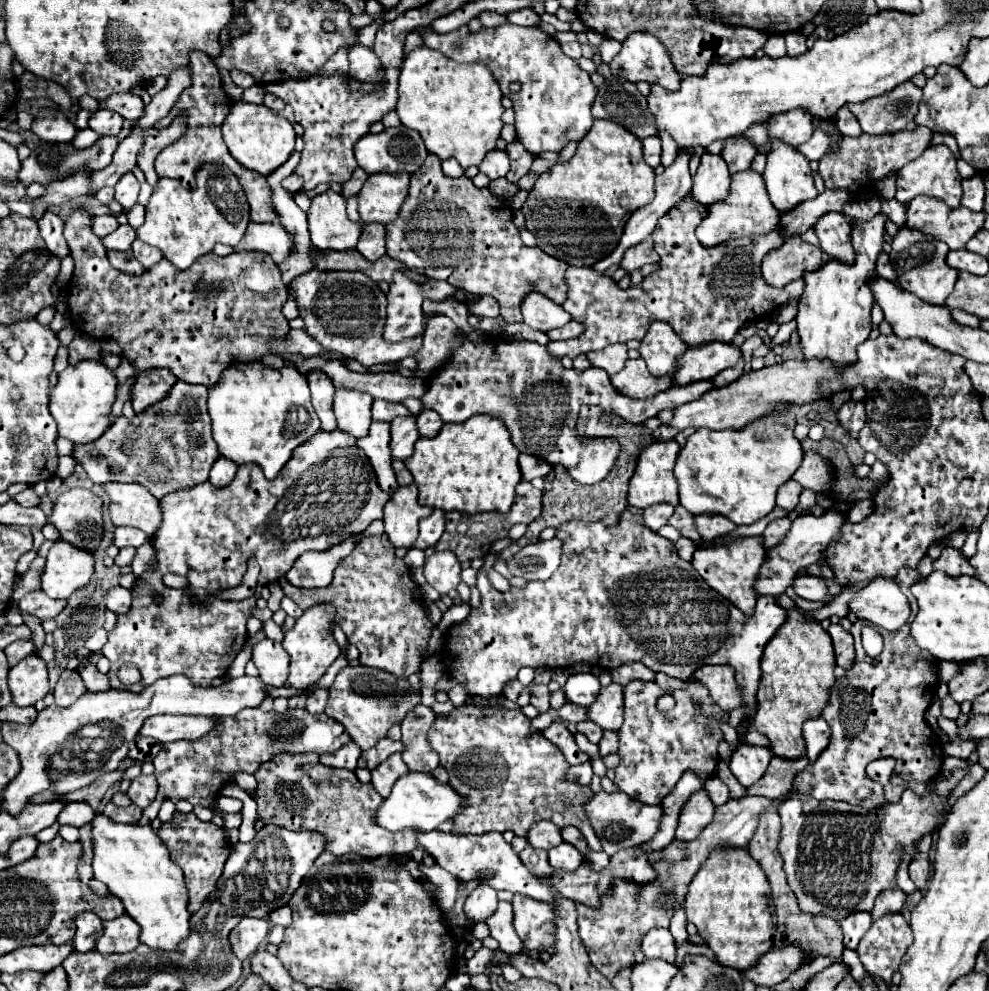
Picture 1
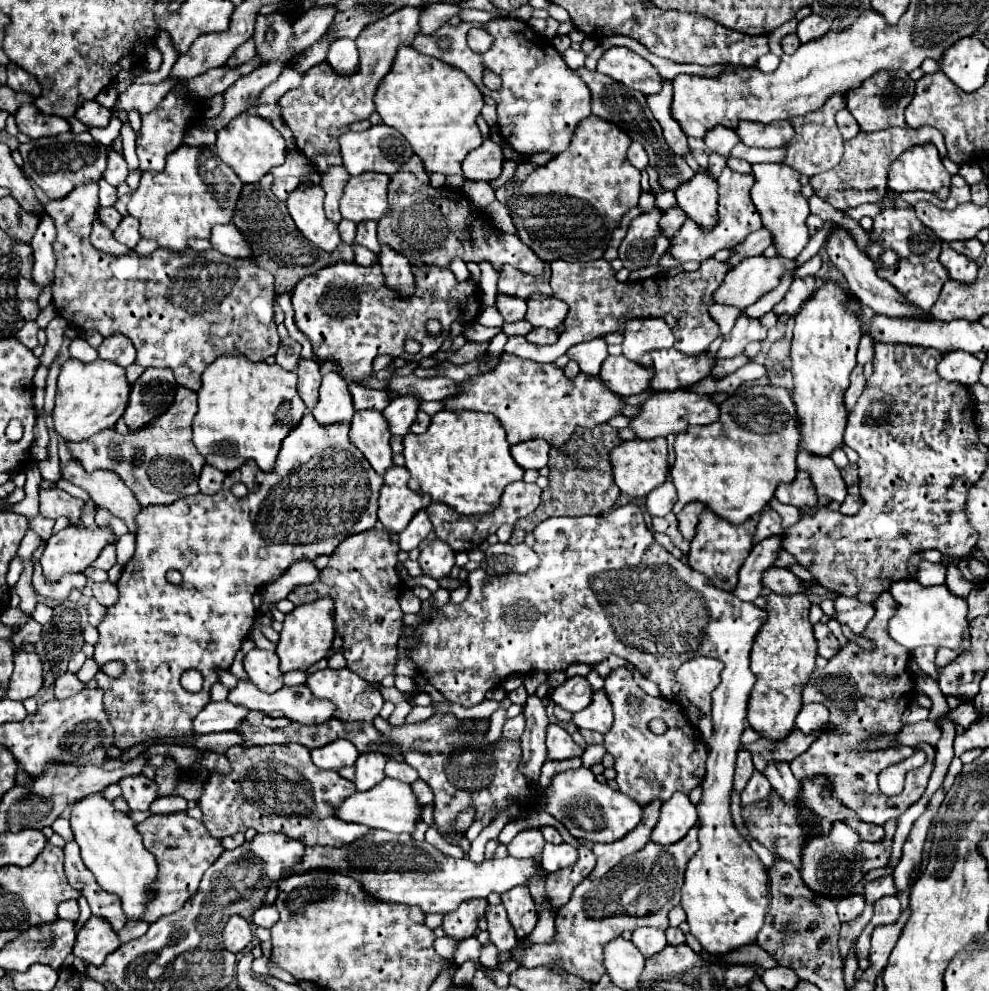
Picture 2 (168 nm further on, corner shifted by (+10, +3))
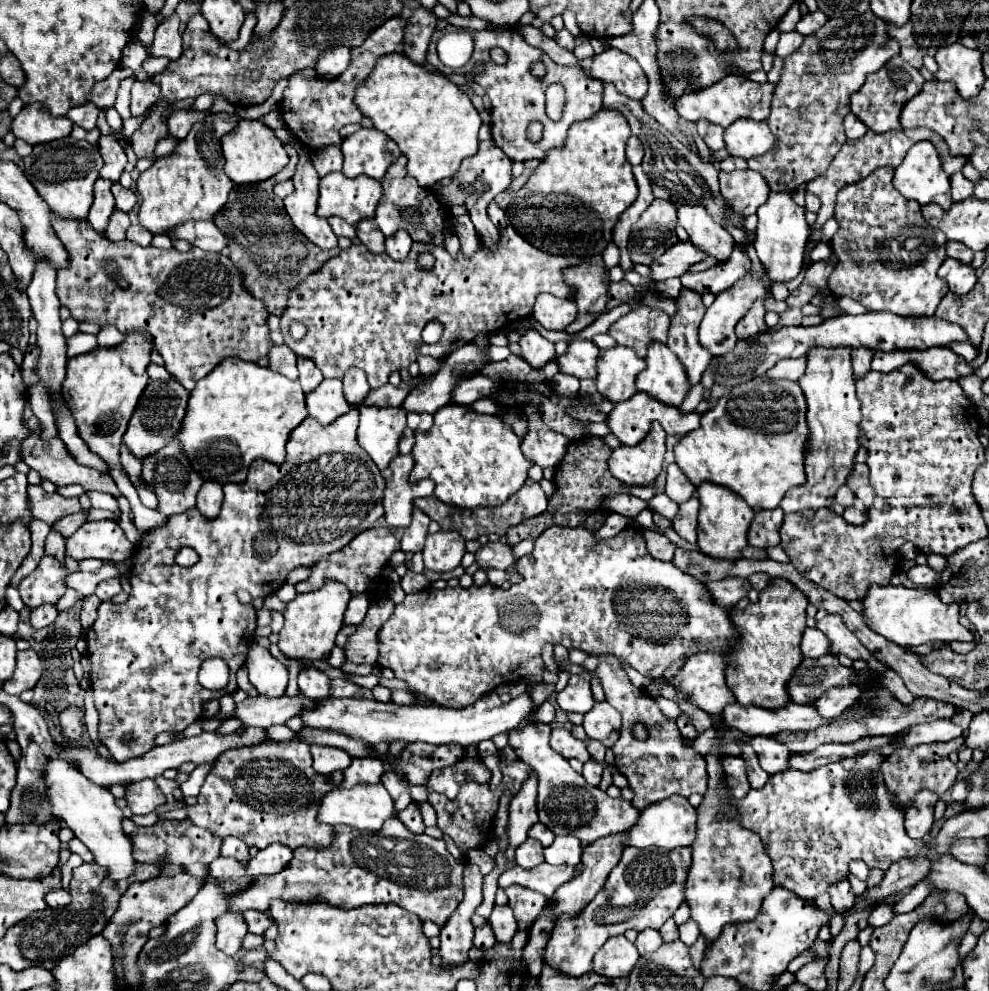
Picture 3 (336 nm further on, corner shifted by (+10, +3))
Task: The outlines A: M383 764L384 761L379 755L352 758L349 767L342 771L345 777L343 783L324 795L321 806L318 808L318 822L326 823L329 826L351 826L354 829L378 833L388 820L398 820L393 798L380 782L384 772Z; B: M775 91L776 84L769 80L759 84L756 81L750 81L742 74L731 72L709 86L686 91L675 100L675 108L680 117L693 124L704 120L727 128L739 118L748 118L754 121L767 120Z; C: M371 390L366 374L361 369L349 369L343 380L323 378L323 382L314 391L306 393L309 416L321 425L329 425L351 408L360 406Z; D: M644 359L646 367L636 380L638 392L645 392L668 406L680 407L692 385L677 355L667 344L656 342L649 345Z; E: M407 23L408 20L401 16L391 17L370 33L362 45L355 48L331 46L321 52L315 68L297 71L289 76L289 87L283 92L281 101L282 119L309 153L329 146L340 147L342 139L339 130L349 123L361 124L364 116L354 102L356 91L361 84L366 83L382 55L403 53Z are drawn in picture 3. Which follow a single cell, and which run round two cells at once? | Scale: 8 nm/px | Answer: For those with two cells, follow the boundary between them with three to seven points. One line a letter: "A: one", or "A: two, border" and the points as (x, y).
A: two, border (380, 782), (374, 784), (362, 783), (351, 787), (340, 786)
B: one
C: two, border (342, 380), (344, 398), (352, 407)
D: one
E: two, border (351, 48), (348, 67), (332, 79), (321, 78), (314, 70), (315, 68)

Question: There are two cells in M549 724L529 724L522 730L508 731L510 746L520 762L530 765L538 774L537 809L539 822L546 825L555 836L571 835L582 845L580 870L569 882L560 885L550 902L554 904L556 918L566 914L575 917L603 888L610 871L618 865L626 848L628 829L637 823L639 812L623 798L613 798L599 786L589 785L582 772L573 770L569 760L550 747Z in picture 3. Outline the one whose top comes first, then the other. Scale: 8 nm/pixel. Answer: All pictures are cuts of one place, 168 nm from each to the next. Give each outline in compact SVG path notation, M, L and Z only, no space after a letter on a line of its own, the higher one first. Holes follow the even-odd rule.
M529 724L522 730L508 731L510 746L520 762L530 765L538 774L537 809L539 822L546 825L555 836L571 835L582 845L588 845L608 835L628 831L637 823L639 812L632 803L623 798L613 798L599 786L589 785L582 772L573 770L569 760L550 747L549 724Z
M623 831L620 834L608 835L602 839L596 840L586 847L582 846L580 857L580 870L574 875L569 882L560 885L550 902L554 904L556 918L566 914L570 918L575 917L581 909L591 902L598 891L603 888L603 884L607 880L610 871L618 865L622 857L622 851L626 848L626 840L628 839L628 831Z

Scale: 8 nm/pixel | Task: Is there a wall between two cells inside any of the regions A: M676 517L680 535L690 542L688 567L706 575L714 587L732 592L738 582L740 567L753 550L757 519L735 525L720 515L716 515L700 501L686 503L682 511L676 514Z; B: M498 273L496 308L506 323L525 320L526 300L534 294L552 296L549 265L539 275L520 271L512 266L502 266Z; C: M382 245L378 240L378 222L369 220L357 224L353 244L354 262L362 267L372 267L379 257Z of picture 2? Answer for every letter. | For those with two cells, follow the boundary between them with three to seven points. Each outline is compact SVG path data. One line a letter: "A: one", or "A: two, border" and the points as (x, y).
A: two, border (706, 508), (698, 515), (695, 533), (690, 542)
B: two, border (498, 294), (500, 293), (508, 297), (520, 297), (525, 300)
C: two, border (353, 244), (366, 246), (378, 256)

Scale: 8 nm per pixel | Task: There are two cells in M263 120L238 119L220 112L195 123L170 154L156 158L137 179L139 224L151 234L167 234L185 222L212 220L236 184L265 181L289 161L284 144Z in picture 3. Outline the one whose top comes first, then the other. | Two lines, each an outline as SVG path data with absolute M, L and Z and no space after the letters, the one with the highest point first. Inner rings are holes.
M220 112L195 123L170 154L156 158L137 179L139 224L151 234L167 234L185 222L212 220L227 204L234 183L224 171L221 139L238 125L238 118Z
M240 119L233 130L222 136L224 171L234 185L265 181L282 171L287 165L288 153L273 130L263 120Z

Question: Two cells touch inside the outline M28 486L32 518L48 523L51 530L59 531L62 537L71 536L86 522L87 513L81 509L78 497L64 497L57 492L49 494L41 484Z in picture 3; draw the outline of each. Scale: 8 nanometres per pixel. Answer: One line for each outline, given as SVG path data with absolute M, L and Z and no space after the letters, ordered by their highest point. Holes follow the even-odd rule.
M41 484L28 486L27 495L30 499L32 518L41 519L51 525L58 519L82 510L78 497L64 497L57 492L49 494Z
M81 510L81 512L58 519L56 522L50 525L51 530L53 529L53 531L59 531L59 534L61 533L62 537L67 538L71 536L76 529L83 526L83 523L86 522L86 518L86 511Z

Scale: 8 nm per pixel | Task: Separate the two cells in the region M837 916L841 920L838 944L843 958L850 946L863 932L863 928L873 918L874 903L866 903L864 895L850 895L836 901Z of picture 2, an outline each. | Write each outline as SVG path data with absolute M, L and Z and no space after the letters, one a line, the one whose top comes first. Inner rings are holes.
M850 895L836 901L837 916L842 923L848 923L849 921L855 919L863 911L865 906L864 895Z
M865 902L865 906L861 912L861 915L849 921L848 923L842 923L839 932L838 944L843 958L847 956L847 953L850 950L850 946L861 935L865 925L867 925L869 920L873 918L873 914L874 903Z

